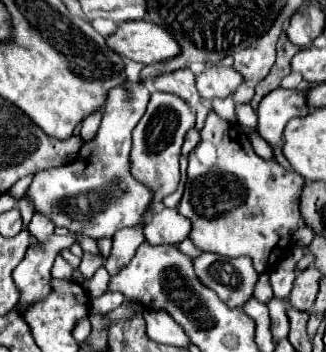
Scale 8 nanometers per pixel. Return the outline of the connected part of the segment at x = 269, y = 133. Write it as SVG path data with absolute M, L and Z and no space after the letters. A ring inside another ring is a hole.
M277 88L269 92L257 108L257 134L271 146L281 144L285 124L295 116L305 116L309 112L305 104L305 94L299 90Z

